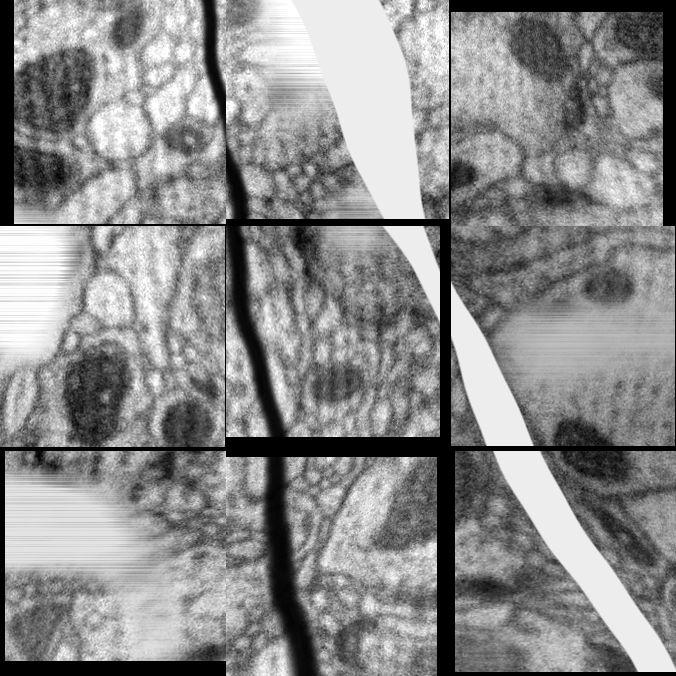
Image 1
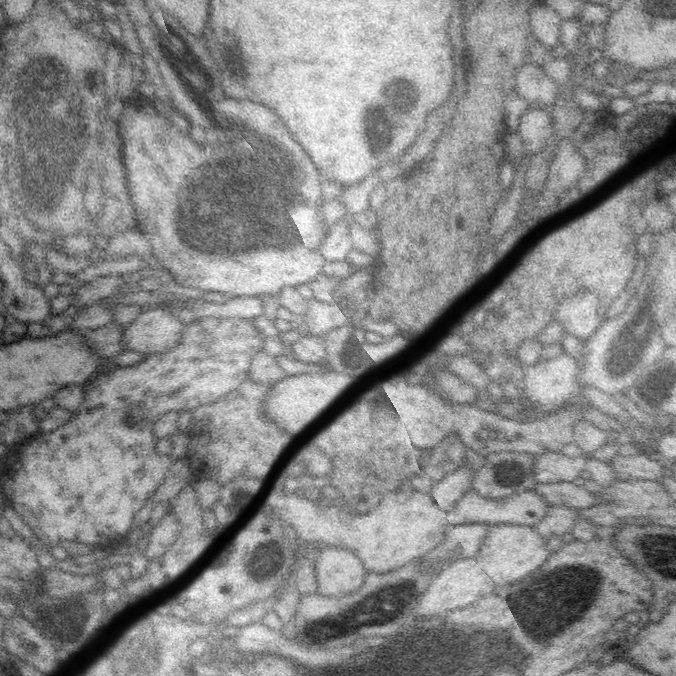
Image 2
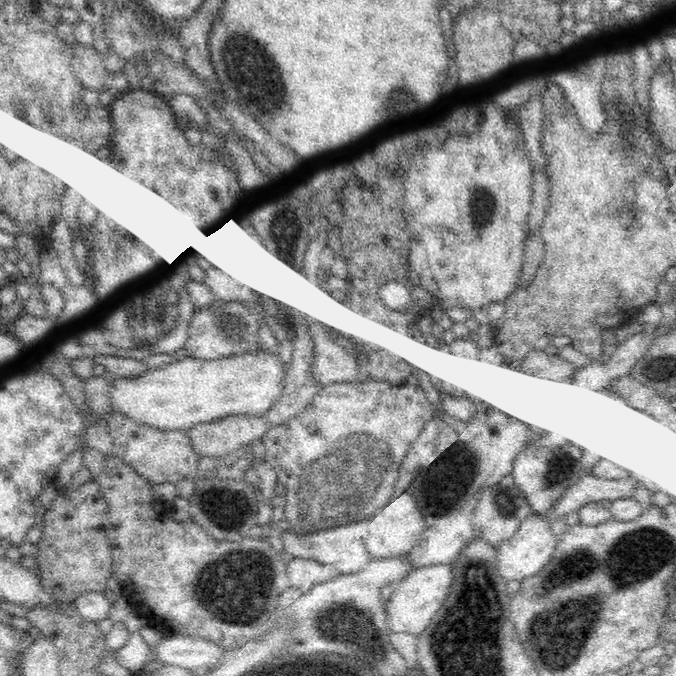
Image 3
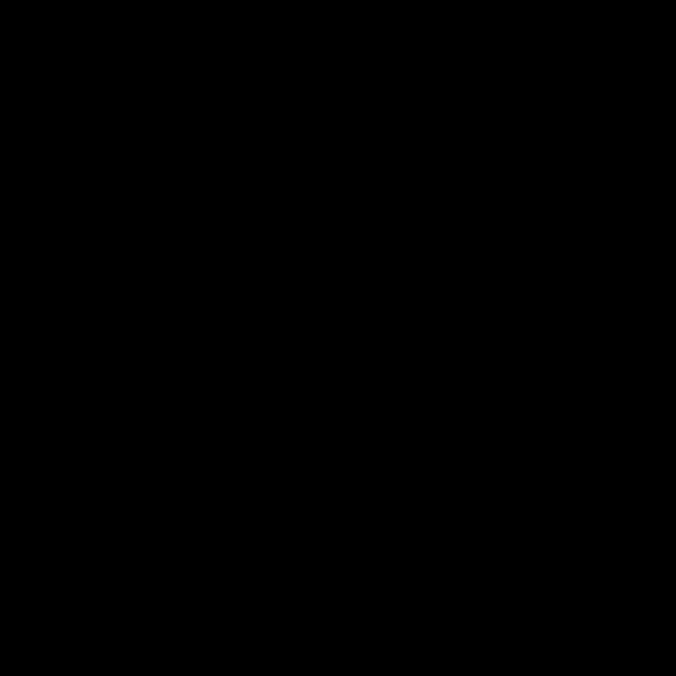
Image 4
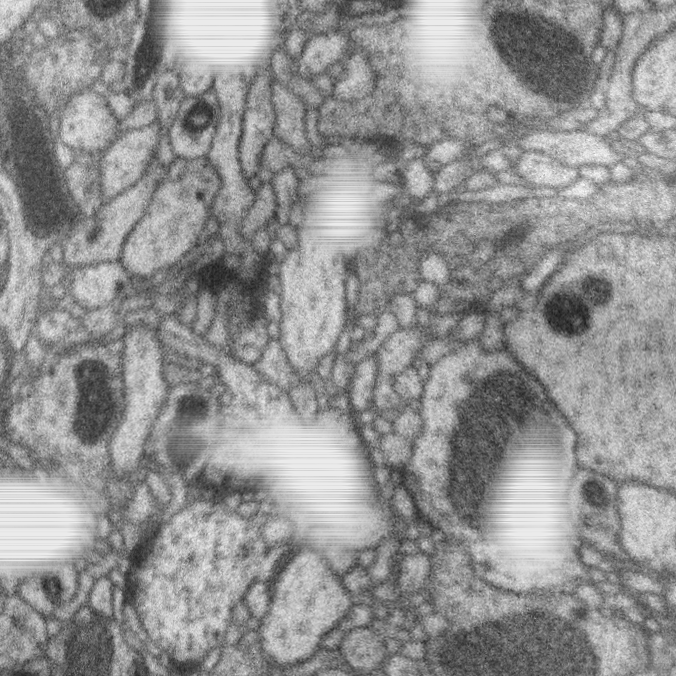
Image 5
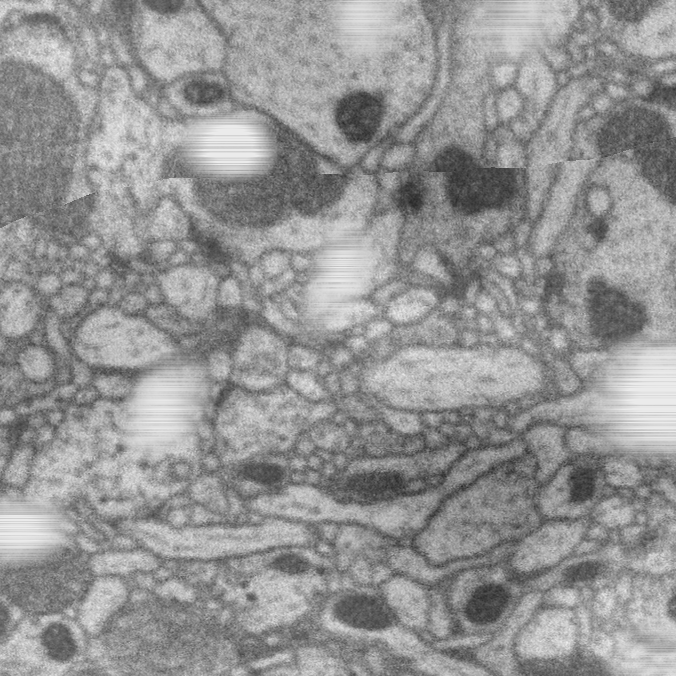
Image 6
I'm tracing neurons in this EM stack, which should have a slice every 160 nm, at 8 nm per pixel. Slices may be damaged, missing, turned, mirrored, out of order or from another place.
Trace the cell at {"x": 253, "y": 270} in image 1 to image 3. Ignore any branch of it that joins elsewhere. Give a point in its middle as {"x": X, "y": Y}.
{"x": 333, "y": 364}

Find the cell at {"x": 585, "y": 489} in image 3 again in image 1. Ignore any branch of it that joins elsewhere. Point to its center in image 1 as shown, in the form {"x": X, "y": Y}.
{"x": 165, "y": 105}

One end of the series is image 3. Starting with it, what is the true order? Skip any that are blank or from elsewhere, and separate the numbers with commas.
3, 1, 2, 5, 6

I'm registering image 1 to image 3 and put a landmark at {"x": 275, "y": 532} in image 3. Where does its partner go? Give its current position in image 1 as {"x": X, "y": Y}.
{"x": 167, "y": 371}

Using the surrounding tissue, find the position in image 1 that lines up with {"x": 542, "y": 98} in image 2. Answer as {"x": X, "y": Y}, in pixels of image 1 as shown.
{"x": 594, "y": 168}

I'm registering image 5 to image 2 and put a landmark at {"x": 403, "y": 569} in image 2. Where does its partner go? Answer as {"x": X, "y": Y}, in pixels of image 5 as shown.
{"x": 125, "y": 237}

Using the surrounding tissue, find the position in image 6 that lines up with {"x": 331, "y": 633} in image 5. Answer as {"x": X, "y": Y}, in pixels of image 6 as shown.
{"x": 66, "y": 304}

